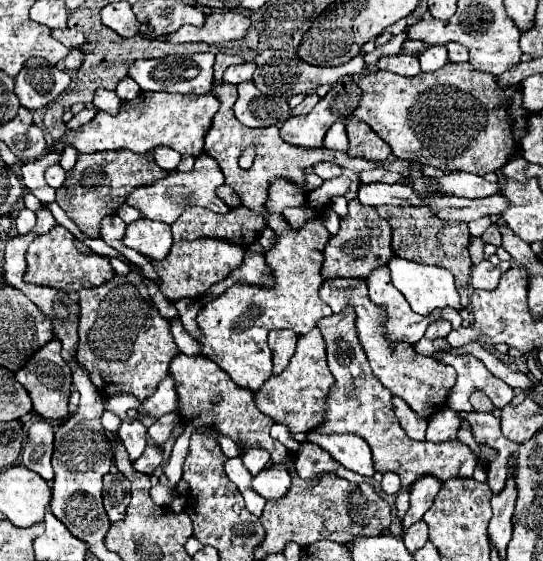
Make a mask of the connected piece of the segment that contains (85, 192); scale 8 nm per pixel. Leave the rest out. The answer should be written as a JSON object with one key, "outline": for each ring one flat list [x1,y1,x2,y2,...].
{"outline":[[100,151,92,155,78,155,76,167,66,173,66,181,56,189,56,203,66,211,66,215,80,227,82,233,96,239,100,235,100,221,112,215,124,201,126,195,140,185,150,185,158,179,168,177,164,169,154,163,152,153,136,155,132,151]]}

